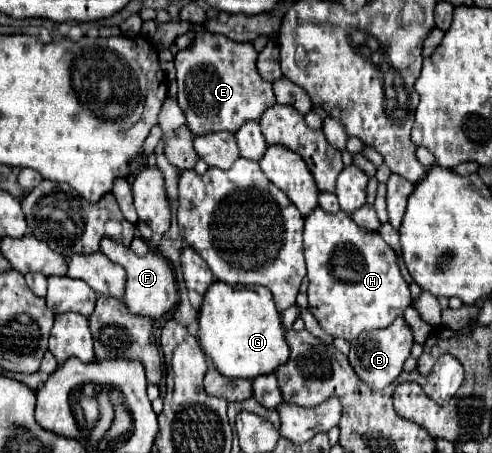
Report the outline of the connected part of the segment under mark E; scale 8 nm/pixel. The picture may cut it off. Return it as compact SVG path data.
M202 33L194 43L176 53L176 79L178 79L178 105L186 115L186 125L194 135L230 131L264 113L276 103L272 85L262 81L256 71L256 49L252 43L238 43L226 35Z

